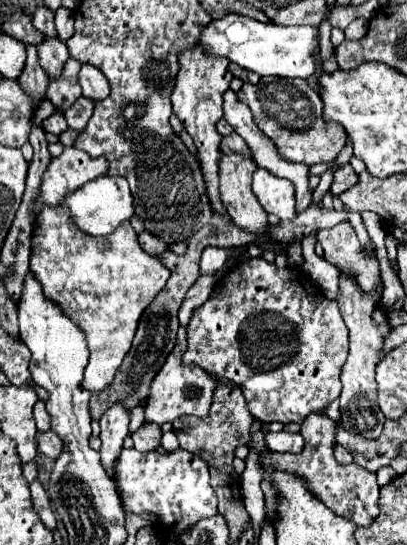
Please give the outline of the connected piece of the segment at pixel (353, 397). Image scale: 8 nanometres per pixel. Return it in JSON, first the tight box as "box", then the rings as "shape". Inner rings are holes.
{"box":[338,277,390,439],"shape":[[[340,277],[340,297],[338,307],[350,329],[350,355],[342,367],[342,393],[340,393],[340,413],[342,413],[342,427],[366,439],[378,439],[382,433],[382,425],[386,421],[384,413],[378,407],[376,399],[376,381],[374,369],[378,365],[378,351],[382,347],[384,335],[390,331],[390,325],[374,325],[372,313],[376,311],[376,295],[362,295],[356,291],[356,285],[348,277]]]}

